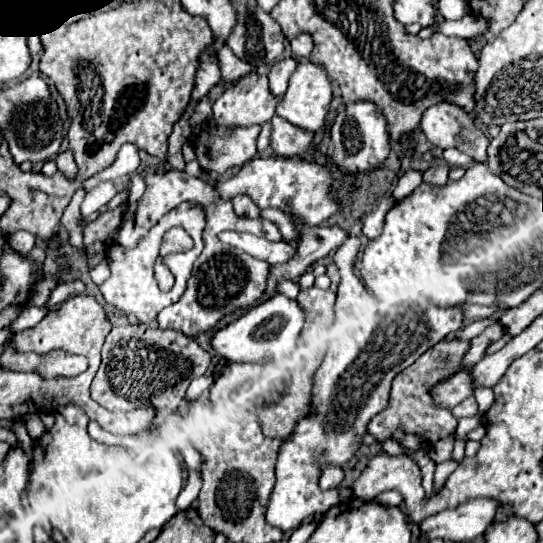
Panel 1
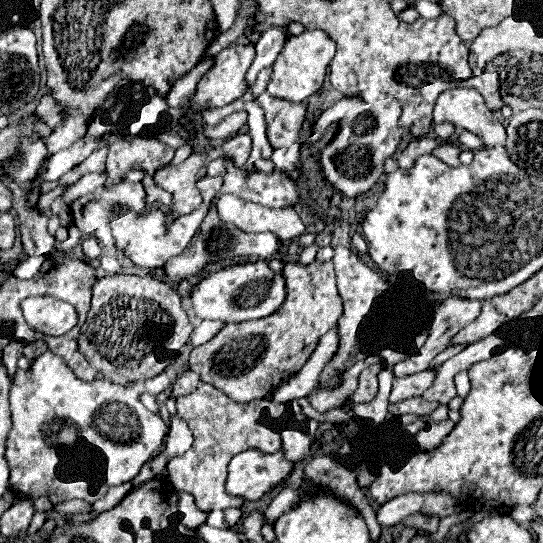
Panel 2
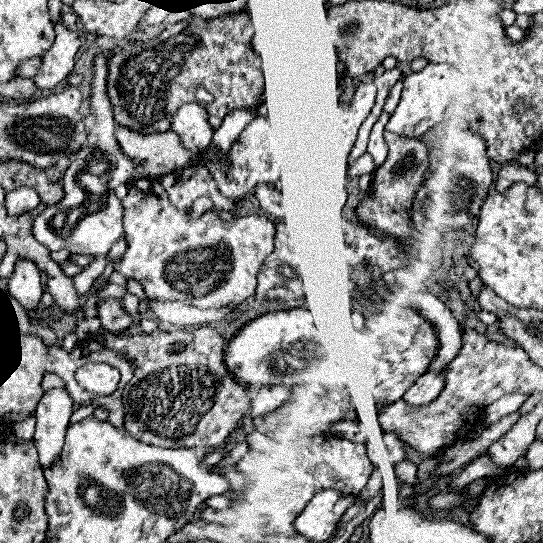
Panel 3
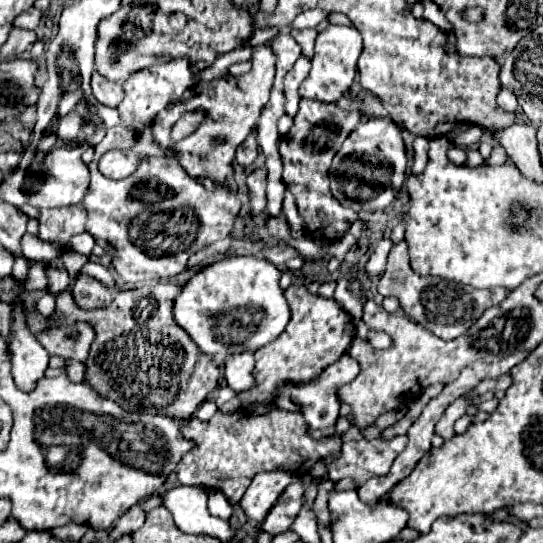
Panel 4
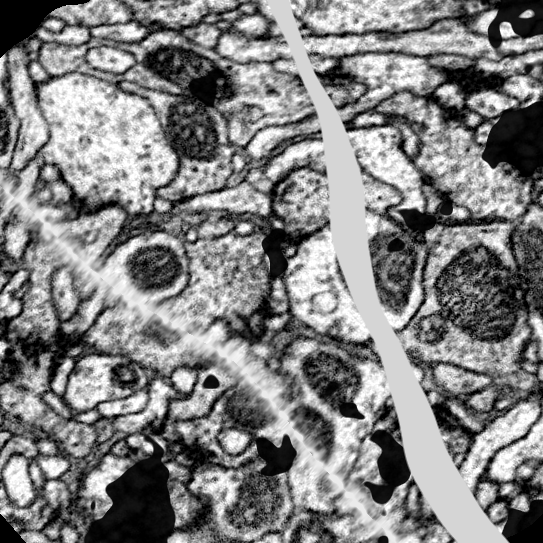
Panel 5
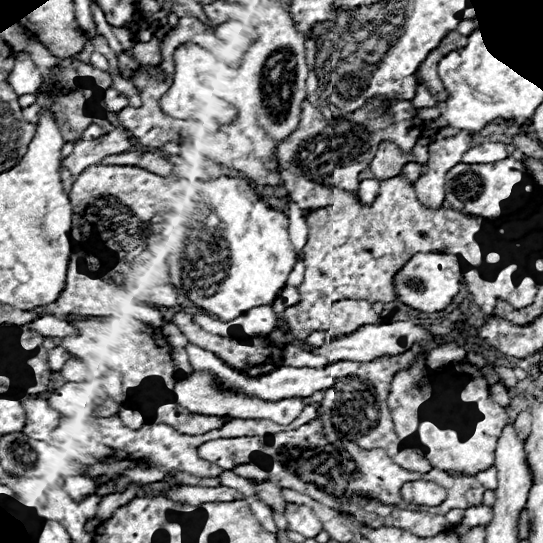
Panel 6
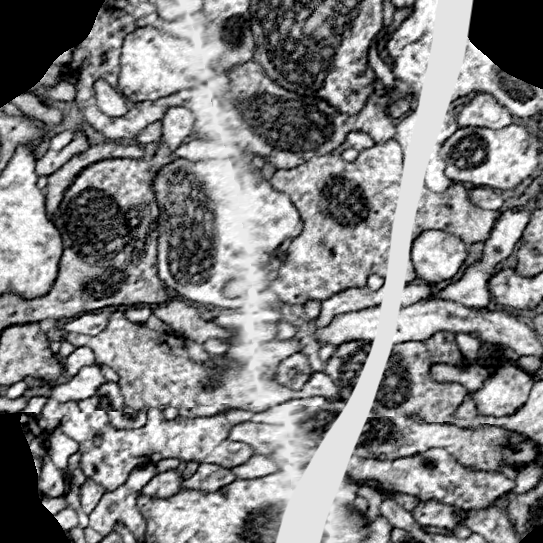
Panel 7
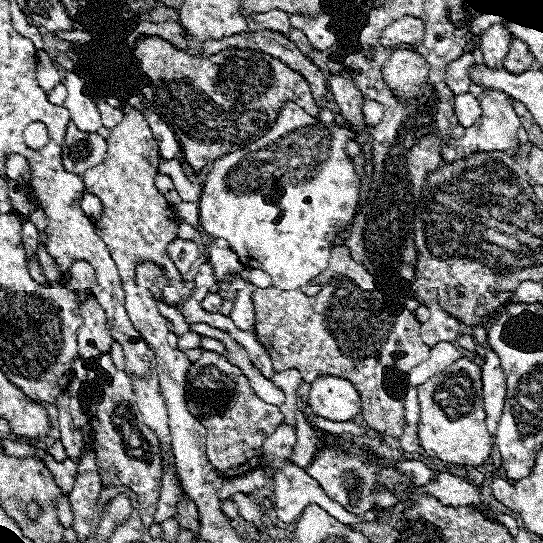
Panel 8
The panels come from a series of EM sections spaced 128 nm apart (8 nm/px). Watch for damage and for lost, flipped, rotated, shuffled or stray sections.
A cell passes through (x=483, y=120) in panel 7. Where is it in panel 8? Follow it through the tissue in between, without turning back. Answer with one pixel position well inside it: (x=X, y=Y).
(x=493, y=382)

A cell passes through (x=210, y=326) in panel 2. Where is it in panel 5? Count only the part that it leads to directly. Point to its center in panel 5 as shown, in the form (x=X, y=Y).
(x=377, y=150)

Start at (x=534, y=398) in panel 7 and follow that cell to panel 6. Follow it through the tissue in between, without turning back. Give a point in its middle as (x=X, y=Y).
(x=487, y=478)

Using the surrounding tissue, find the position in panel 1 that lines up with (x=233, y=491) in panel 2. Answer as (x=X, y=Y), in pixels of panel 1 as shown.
(x=263, y=519)

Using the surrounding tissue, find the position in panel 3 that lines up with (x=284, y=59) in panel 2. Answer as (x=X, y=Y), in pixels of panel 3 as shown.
(x=404, y=98)

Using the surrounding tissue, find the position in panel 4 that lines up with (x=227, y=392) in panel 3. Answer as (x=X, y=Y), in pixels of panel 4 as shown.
(x=196, y=351)

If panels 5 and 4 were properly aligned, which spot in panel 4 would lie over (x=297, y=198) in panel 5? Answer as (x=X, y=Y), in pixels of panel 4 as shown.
(x=319, y=328)

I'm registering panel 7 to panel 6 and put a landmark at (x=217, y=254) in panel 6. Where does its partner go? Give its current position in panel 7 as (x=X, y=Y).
(x=208, y=248)

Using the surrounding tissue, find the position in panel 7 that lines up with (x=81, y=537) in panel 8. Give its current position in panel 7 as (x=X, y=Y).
(x=494, y=540)

